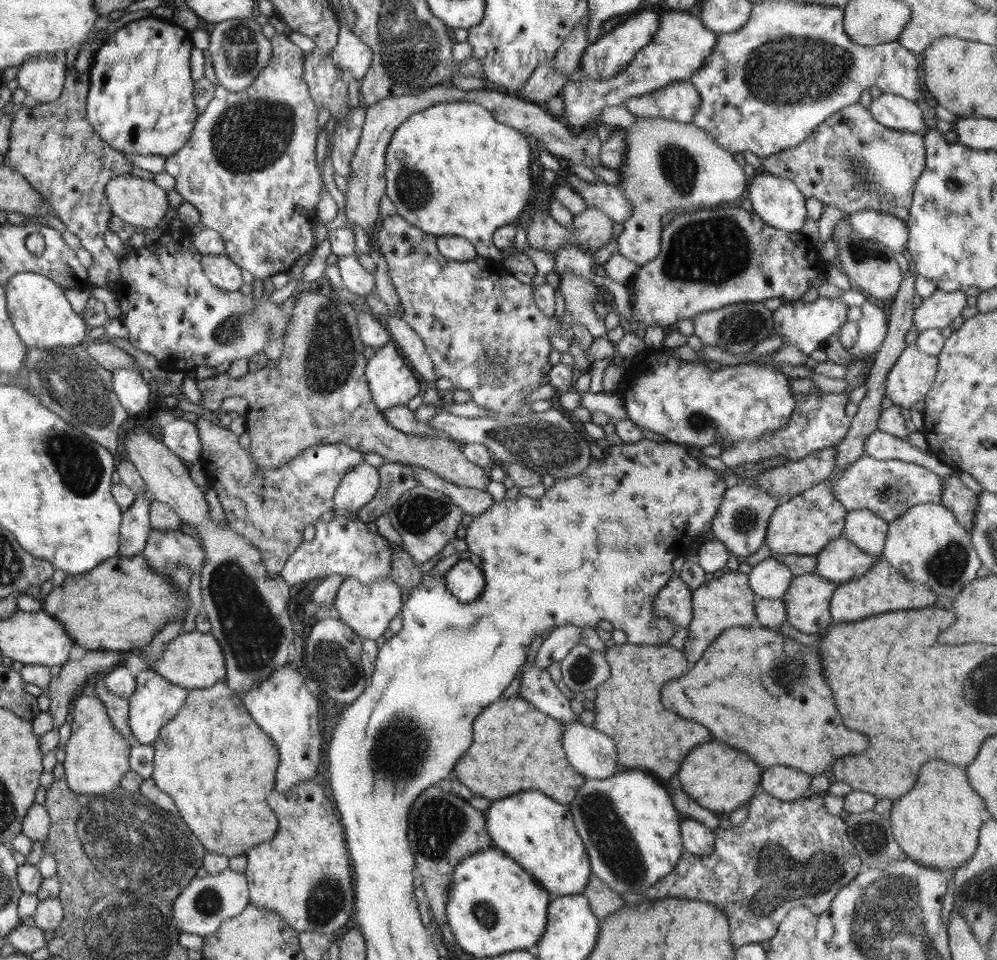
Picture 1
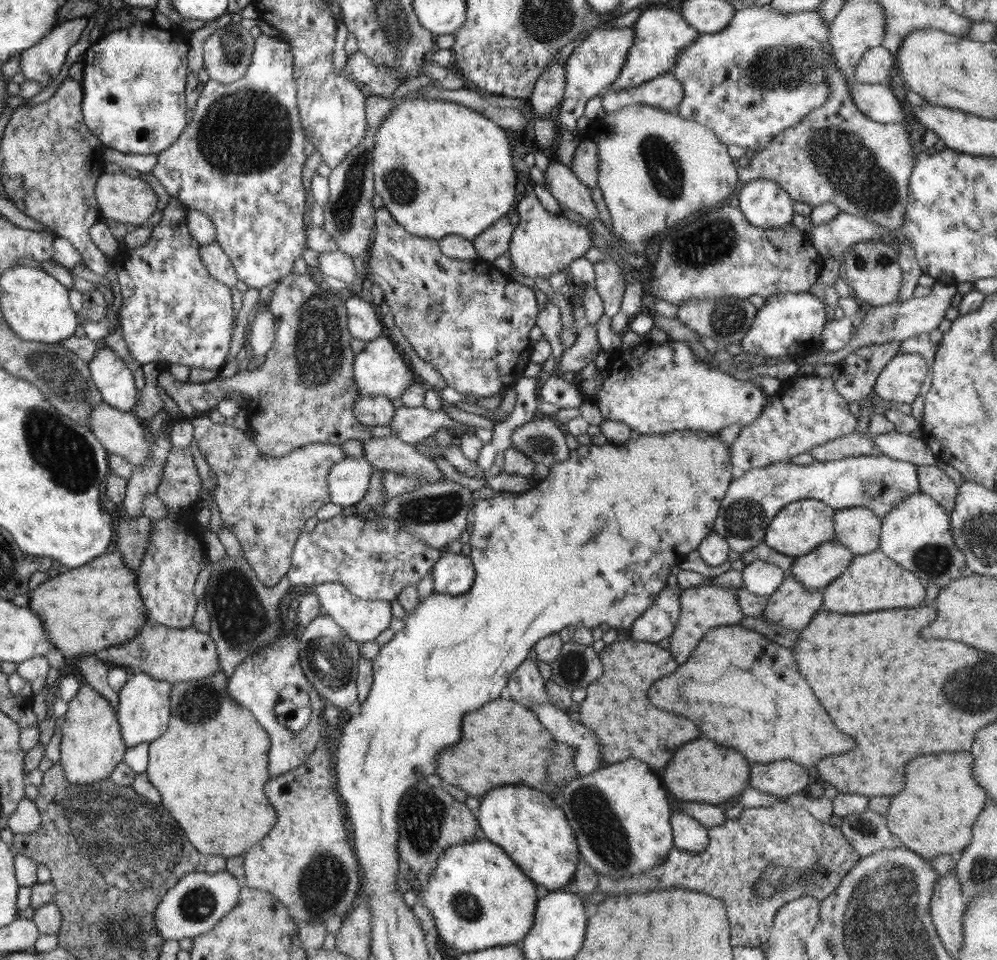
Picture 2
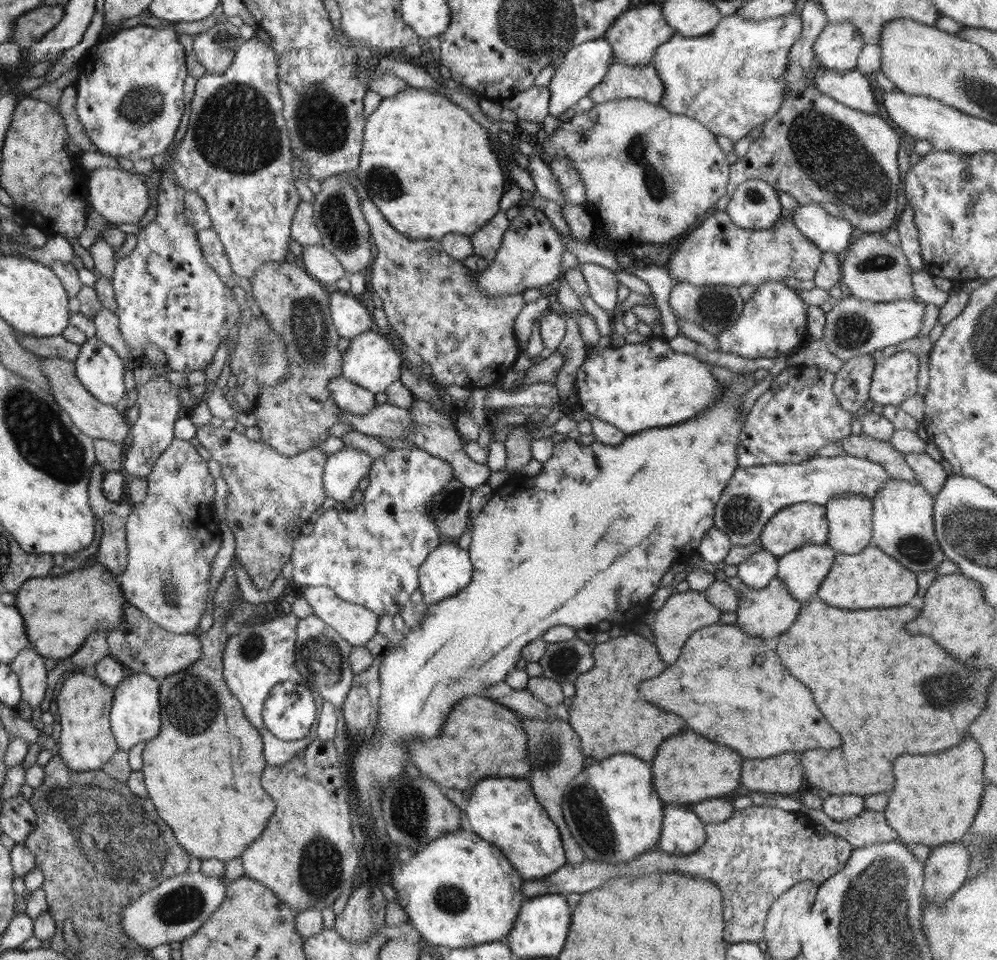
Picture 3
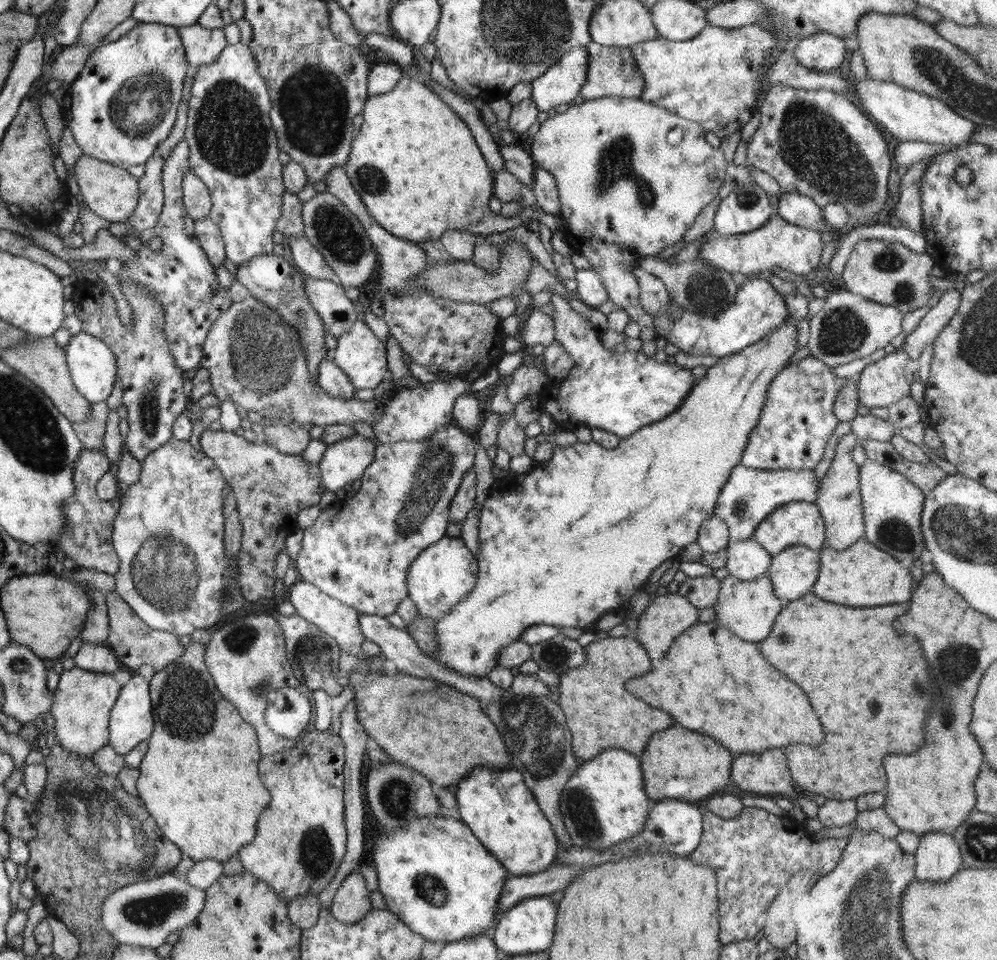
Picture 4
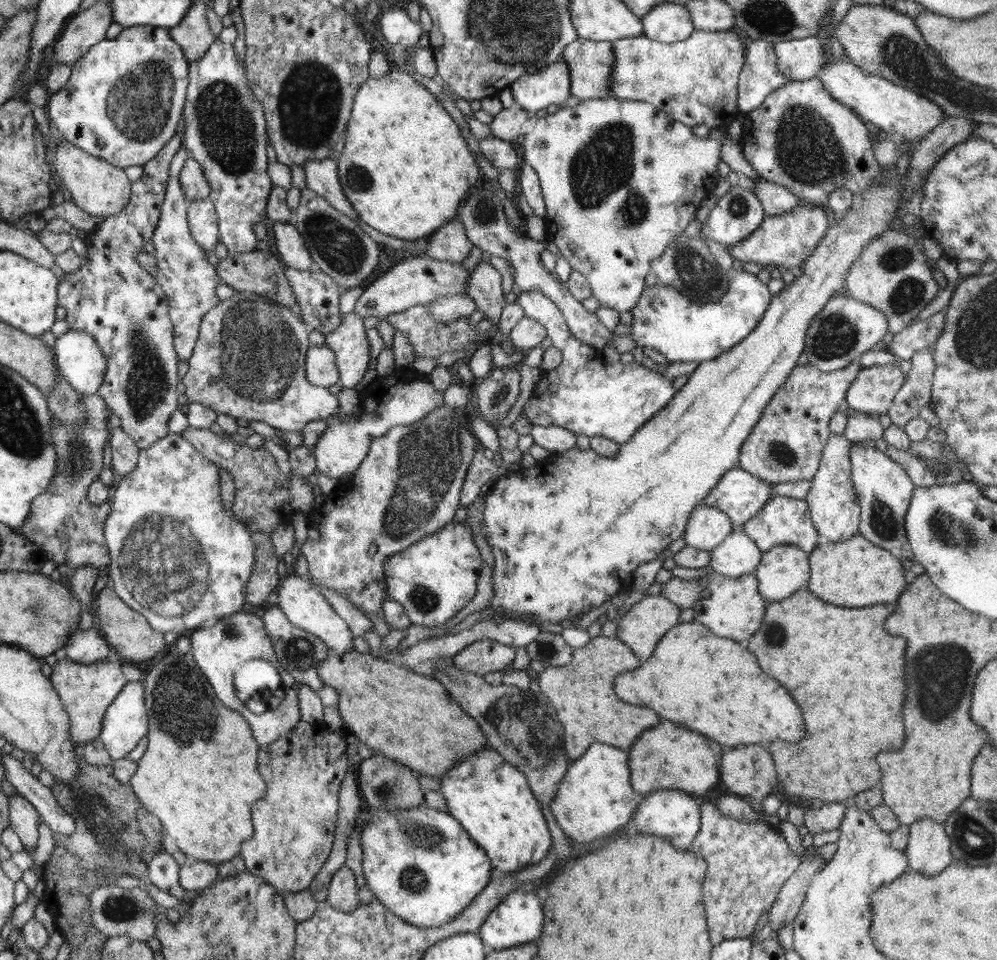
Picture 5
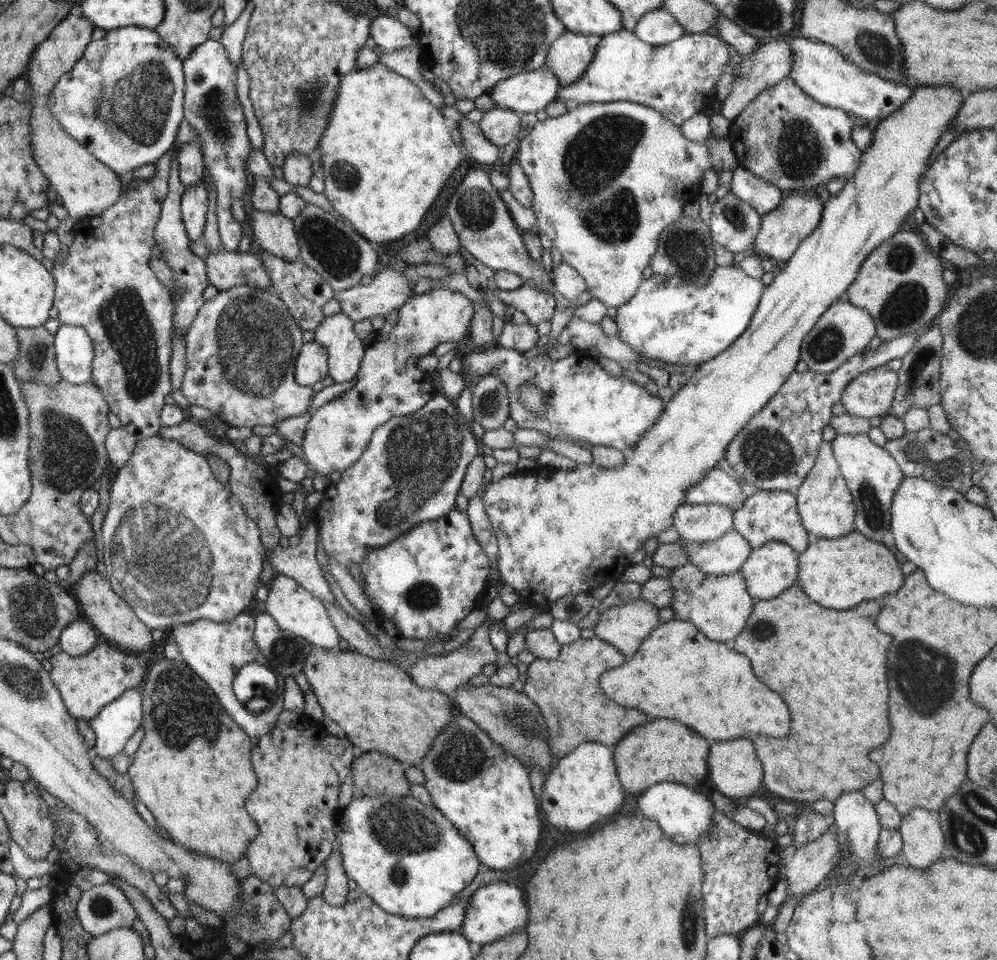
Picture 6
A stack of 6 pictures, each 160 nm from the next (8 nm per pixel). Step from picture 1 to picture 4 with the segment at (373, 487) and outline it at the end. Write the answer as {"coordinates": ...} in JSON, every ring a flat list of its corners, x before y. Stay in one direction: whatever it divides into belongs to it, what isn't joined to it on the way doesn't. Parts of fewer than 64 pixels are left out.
{"coordinates":[[359,433,329,444,317,465,322,487,333,493,360,478,372,464,375,442]]}

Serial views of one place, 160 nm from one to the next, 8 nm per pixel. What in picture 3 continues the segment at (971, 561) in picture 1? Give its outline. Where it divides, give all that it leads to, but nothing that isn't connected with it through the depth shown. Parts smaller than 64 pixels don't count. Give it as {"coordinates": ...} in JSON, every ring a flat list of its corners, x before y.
{"coordinates":[[900,479,888,481,871,500,873,513,873,537,871,545,883,550,888,556,897,560,902,566,918,574,934,570,942,561,948,560,936,540,933,521,933,496,920,484,912,484]]}

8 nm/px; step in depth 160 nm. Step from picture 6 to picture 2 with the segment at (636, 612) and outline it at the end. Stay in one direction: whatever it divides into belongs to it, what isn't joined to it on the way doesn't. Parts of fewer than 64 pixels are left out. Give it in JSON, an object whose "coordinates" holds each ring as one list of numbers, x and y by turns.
{"coordinates":[[700,584,692,588,683,589,679,594,680,618,676,623,675,629,670,637,669,651,674,656,678,664,688,660,692,651,698,646,699,640,714,627,723,627,724,625,738,625,744,617,738,604,736,589,719,587,718,584]]}

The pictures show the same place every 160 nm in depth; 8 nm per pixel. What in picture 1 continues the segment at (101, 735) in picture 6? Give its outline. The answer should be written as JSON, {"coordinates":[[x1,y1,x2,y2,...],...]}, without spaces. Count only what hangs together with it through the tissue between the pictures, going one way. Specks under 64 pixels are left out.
{"coordinates":[[146,668,136,676,136,692,130,698,129,717,130,731,134,735,134,741,140,745,152,745,156,742,160,730,164,724,173,719,173,716,184,706,188,698,188,689,177,686,165,680,156,670]]}

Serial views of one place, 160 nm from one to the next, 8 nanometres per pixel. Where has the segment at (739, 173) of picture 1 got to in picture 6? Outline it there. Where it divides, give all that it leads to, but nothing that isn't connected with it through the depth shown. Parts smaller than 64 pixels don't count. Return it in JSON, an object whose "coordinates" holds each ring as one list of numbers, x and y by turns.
{"coordinates":[[627,100,582,103,573,111,568,111,562,116,548,117,544,121,537,121,532,131,522,137,514,160,519,163,530,181,530,187,532,187,532,193,534,194,531,210,537,219,540,233,550,238,553,247,562,254,562,261,580,273,594,299,605,303,607,307,618,308,621,304,626,304,640,286,642,279,644,279,642,273,649,266,652,256,656,254,658,239,661,232,664,232,664,228,672,226,680,216,684,216,684,206,686,204,700,200,702,175,705,170,712,168,708,143,712,139,718,138,720,136,711,133,711,136,705,142,688,140,688,137,683,135,681,127,670,122,656,109,643,104,628,102]]}

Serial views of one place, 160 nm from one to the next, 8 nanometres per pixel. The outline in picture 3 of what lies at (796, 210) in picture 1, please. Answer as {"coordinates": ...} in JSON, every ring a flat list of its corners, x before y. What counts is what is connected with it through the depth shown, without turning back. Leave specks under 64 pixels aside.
{"coordinates":[[745,180,731,196,726,213,741,228,773,228,782,217,783,209,777,191,764,180]]}

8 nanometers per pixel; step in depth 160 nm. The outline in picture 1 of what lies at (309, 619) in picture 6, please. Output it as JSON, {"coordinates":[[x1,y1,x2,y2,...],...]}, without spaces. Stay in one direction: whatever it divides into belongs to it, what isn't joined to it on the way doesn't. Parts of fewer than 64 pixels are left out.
{"coordinates":[[389,576,372,584,362,584,359,580,347,578,340,585,331,605,338,610,339,619,352,628,358,636,376,640,388,630,390,621,401,614,402,593,400,587]]}

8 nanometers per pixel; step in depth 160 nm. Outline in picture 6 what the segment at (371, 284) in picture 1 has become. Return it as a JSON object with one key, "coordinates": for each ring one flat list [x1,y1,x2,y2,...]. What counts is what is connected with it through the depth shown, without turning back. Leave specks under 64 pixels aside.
{"coordinates":[[250,210,246,228,256,236,252,240,255,247,282,258,282,260,300,260,300,246,292,219,281,213,270,214]]}

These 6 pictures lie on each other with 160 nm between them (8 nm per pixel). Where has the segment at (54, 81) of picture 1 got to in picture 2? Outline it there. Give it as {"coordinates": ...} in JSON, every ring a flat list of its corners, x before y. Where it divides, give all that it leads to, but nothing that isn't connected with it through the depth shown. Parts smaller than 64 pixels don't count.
{"coordinates":[[73,18,56,25,38,44,19,54,22,74,36,80,42,88,50,85,64,66,68,50,78,42,88,18]]}

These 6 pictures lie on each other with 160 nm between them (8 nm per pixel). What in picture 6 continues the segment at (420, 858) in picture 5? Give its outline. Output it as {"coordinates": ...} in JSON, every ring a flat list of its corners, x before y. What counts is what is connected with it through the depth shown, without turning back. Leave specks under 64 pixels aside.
{"coordinates":[[412,795,353,796,350,805,338,811,336,820,335,850,342,857,347,877,354,880,359,891,370,896,380,908,407,919,434,916,458,898,482,867,464,833,432,804,422,804]]}

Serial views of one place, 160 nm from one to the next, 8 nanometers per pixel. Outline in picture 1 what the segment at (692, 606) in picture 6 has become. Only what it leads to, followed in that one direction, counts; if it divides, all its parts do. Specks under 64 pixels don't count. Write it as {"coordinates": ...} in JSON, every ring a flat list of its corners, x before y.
{"coordinates":[[815,572,794,576,781,598,787,621,794,630,818,634,834,622,829,606,837,586,838,583,826,580]]}

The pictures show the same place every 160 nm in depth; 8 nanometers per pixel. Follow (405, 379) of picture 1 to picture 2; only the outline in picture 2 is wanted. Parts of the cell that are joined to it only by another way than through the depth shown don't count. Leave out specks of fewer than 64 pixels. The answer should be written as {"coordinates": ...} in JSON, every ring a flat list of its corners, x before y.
{"coordinates":[[380,336,366,343,361,352,355,354,353,362,354,380,361,394,385,396,392,400,398,398,414,383,413,371,402,359,399,347,388,337]]}

